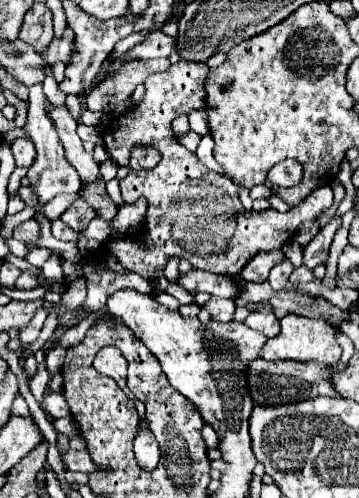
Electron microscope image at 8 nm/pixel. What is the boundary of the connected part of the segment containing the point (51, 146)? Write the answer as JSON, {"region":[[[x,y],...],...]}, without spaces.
{"region":[[[31,86],[29,90],[29,112],[27,112],[27,126],[25,126],[25,132],[31,136],[35,148],[37,148],[37,158],[35,158],[35,164],[29,168],[27,172],[27,178],[31,182],[31,188],[35,190],[37,198],[39,198],[39,206],[47,204],[53,196],[61,194],[61,192],[79,192],[83,182],[77,174],[77,170],[67,162],[65,158],[65,152],[63,152],[63,144],[55,132],[55,126],[47,114],[47,98],[43,94],[43,86]]]}

